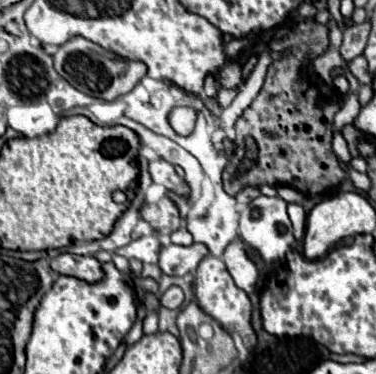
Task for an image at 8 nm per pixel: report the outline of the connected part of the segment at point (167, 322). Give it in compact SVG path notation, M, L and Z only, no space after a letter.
M159 307L159 329L161 331L171 331L173 335L179 335L177 325L175 325L175 311Z

